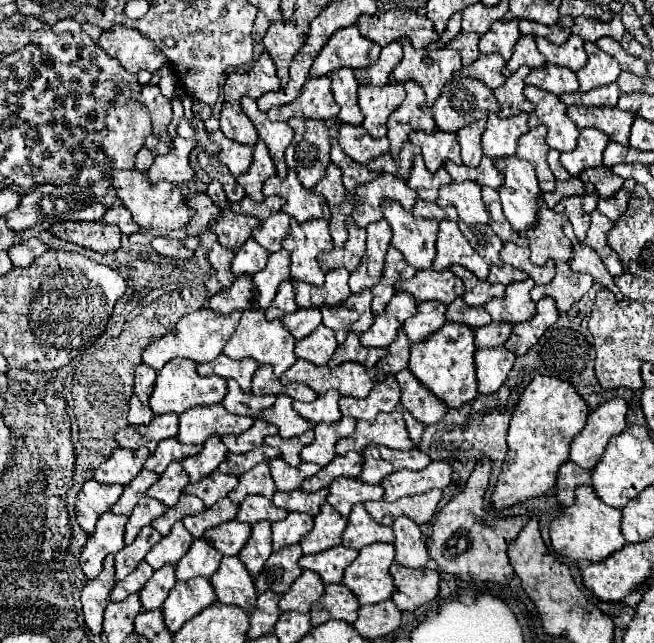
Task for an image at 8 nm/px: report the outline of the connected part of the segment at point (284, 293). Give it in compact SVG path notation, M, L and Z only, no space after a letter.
M284 280L284 284L280 284L280 288L276 292L276 298L264 310L264 314L268 320L274 320L274 318L282 318L284 314L290 314L296 310L298 310L298 304L294 300L294 284L292 284L292 280Z

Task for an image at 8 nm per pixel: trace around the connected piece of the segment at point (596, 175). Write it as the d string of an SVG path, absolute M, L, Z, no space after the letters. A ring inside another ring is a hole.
M598 166L598 168L592 168L592 170L586 170L586 174L588 174L588 182L594 184L596 192L600 196L604 196L604 198L616 194L616 190L620 190L622 182L624 182L620 176L612 174L612 170L606 168L606 166Z

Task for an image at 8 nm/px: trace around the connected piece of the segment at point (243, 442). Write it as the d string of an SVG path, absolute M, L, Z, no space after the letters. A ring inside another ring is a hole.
M256 418L254 420L254 426L248 432L244 432L240 436L236 436L236 434L222 436L222 442L226 444L226 448L230 452L244 454L244 452L250 452L250 450L262 446L264 444L264 438L266 436L274 436L274 434L278 434L278 428L274 424L266 422L264 418Z

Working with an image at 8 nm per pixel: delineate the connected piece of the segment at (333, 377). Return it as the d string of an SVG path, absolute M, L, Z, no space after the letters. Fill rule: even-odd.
M296 360L296 364L288 372L284 372L280 382L284 384L302 382L318 394L336 388L342 396L354 396L354 398L364 398L372 390L372 380L368 376L368 370L356 362L344 362L336 368L328 368L328 366L316 366L308 360Z

